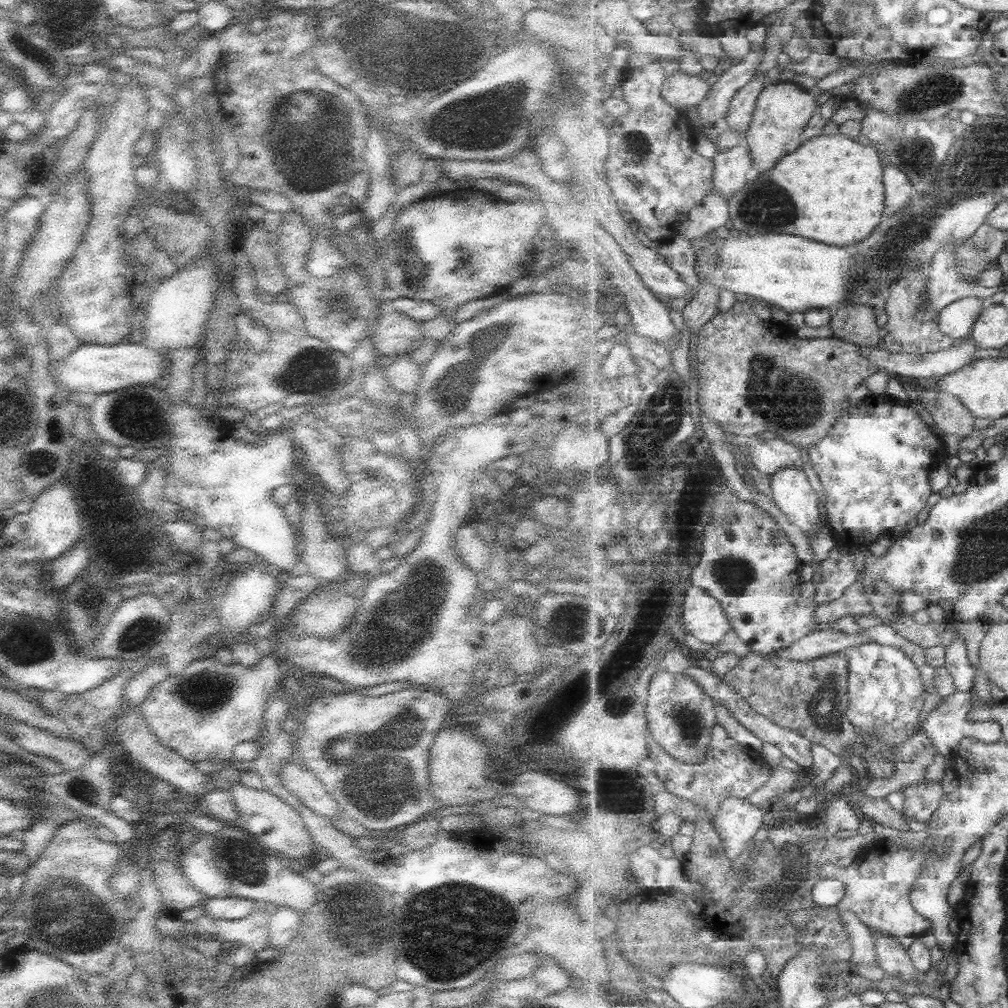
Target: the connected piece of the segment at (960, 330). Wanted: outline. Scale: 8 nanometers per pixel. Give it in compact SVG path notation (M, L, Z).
M978 297L954 302L941 313L942 333L954 339L967 339L973 334L974 326L989 304L990 301Z

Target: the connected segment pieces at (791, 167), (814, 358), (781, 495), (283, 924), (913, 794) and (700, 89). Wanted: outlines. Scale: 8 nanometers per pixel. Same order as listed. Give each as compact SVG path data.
M839 133L837 135L821 134L812 140L805 142L796 152L789 154L778 162L778 166L766 174L755 174L748 185L745 186L734 198L730 200L732 208L732 218L734 218L734 228L737 234L746 233L748 235L770 234L770 232L782 232L782 234L796 234L796 236L806 236L807 239L822 242L824 244L838 245L845 247L850 244L859 244L869 238L885 219L887 211L887 188L885 183L885 167L881 151L874 145L860 144L858 140Z
M737 299L735 305L728 311L719 313L714 319L712 319L702 331L702 334L698 336L696 340L698 345L697 355L699 361L699 382L700 391L699 402L702 405L701 414L705 415L708 419L714 420L718 423L722 430L725 432L731 432L738 436L737 442L749 442L753 437L762 434L762 432L776 432L777 437L782 437L784 440L791 442L798 446L804 446L806 449L813 447L816 443L820 443L826 435L832 432L836 427L838 420L845 415L846 411L850 411L853 408L858 408L859 405L854 405L850 402L850 394L860 388L860 384L866 381L868 376L876 374L880 370L879 366L872 364L870 359L866 358L862 353L860 346L850 343L849 341L841 340L835 336L831 338L814 338L805 337L803 340L798 340L796 336L784 336L784 334L776 334L776 328L772 328L771 322L764 322L758 314L754 314L754 308L752 304L748 302L742 302L742 299Z
M786 467L770 476L775 504L798 526L804 534L821 527L825 508L814 491L808 474L796 467Z
M292 908L272 909L269 948L282 949L296 936L304 912Z
M941 782L914 784L903 791L905 795L905 814L914 821L931 823L934 814L942 808L946 790Z
M675 69L663 88L665 99L681 111L702 104L713 91L713 78L708 75L694 76Z

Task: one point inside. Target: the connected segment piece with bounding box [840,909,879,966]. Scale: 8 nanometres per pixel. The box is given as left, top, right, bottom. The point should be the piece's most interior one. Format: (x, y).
(864, 938)

